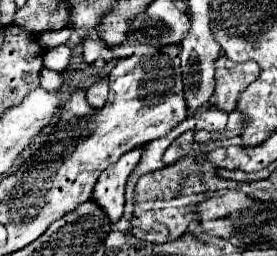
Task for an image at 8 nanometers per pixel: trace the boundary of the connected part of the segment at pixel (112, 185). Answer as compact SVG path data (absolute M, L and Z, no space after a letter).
M136 146L134 150L126 152L114 166L106 168L92 192L92 198L98 202L98 206L102 206L108 214L108 218L112 222L116 222L122 212L124 212L124 188L126 188L126 180L132 174L132 170L136 168L140 156L144 152L144 146Z

